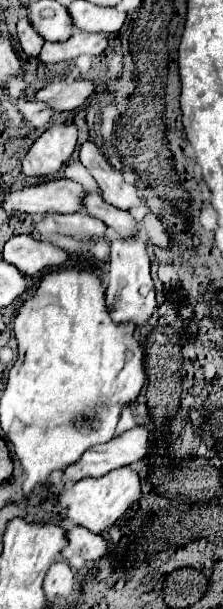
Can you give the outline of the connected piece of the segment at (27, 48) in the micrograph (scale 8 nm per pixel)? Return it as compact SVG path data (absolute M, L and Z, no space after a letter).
M27 17L17 23L17 39L19 39L21 49L23 49L23 53L25 53L27 57L37 57L39 51L41 51L41 45L45 43L43 37L39 37L39 35L35 33L35 29L29 25Z

